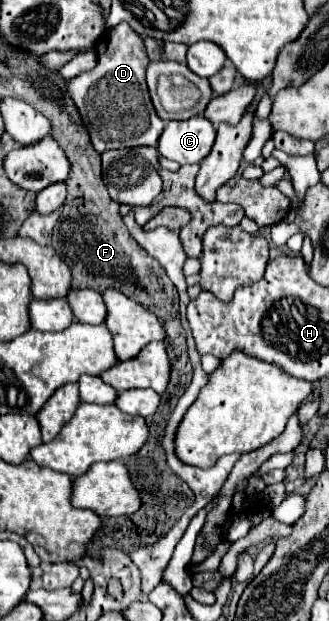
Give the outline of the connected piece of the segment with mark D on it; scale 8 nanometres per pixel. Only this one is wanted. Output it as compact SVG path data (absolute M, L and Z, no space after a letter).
M125 22L105 30L95 44L97 66L89 72L67 80L67 94L75 102L79 116L89 130L91 144L97 152L135 146L157 146L165 120L157 116L145 84L149 64L143 38Z

